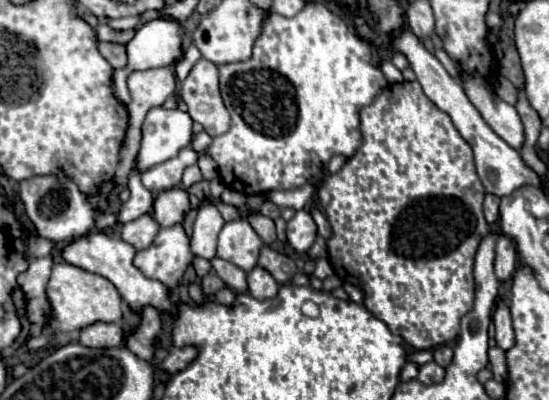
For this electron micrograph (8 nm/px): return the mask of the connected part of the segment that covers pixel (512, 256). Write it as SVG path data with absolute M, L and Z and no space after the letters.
M500 236L496 242L496 260L494 260L494 270L498 280L512 278L516 266L518 266L518 254L514 240L510 240L508 236Z

